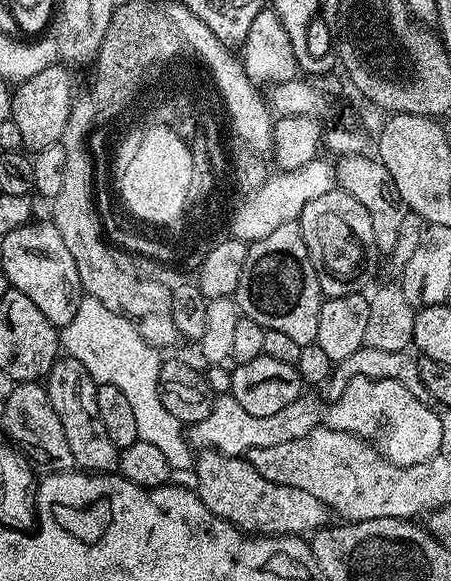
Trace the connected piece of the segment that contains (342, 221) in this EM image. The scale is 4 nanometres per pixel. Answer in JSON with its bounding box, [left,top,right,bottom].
[297,189,381,298]

